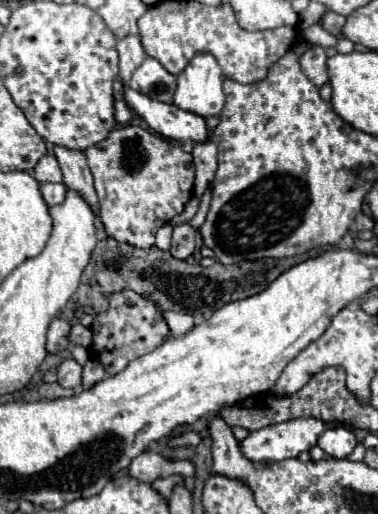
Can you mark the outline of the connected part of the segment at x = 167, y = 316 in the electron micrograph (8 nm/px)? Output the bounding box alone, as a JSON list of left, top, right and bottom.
[161,313,193,337]

